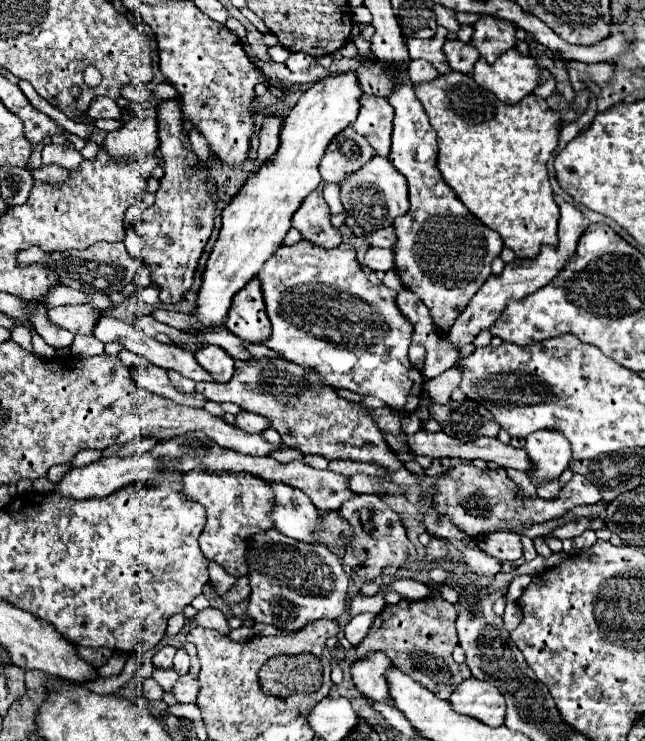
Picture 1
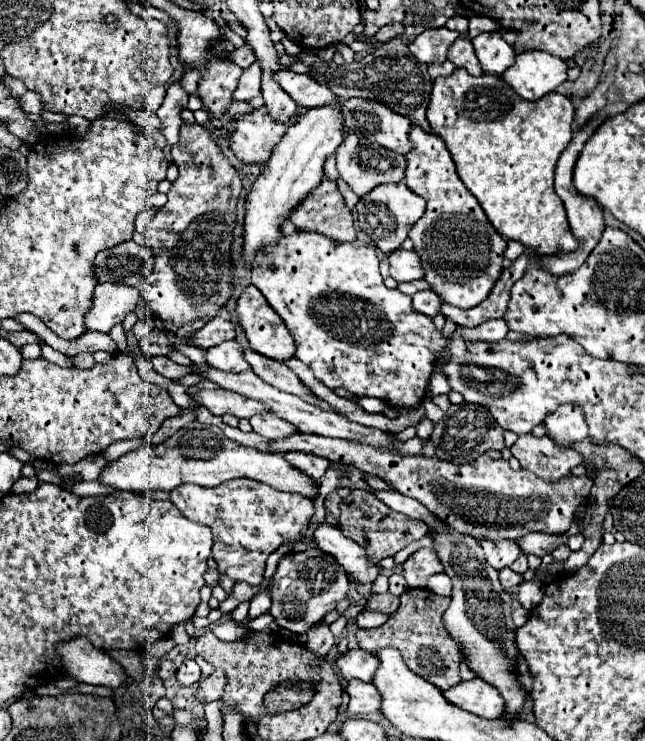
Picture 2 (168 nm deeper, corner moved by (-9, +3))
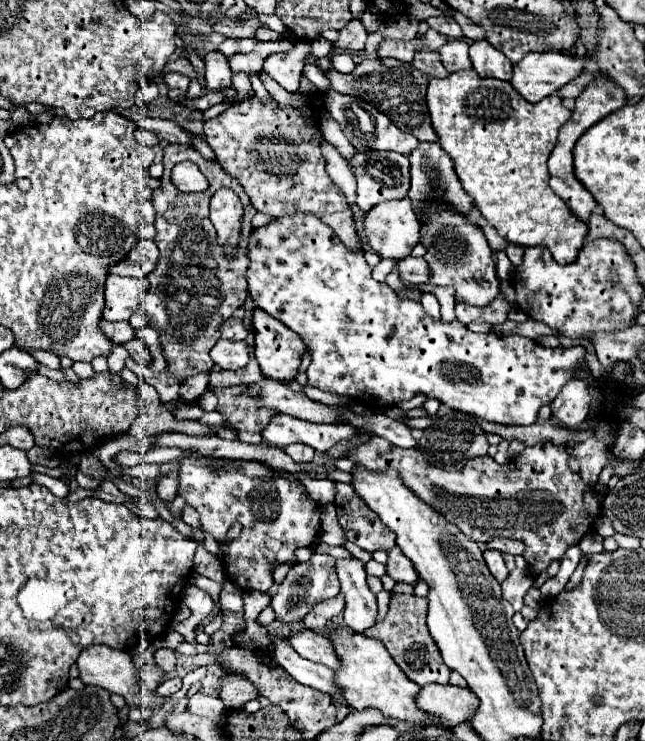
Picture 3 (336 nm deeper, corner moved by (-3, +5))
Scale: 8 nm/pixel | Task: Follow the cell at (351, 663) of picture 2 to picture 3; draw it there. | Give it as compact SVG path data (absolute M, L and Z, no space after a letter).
M305 629L291 635L289 643L301 657L311 659L315 663L323 663L333 671L339 669L339 657L335 655L335 647L331 647L331 641L325 635Z

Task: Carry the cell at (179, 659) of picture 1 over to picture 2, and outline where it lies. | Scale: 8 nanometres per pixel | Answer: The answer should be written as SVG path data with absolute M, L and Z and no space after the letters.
M185 659L181 663L181 667L177 669L177 681L181 687L191 687L199 681L201 677L201 671L199 671L199 665L193 661L193 659Z

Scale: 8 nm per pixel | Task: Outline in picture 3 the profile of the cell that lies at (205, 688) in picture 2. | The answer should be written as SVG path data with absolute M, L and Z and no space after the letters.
M225 673L219 679L219 699L227 705L227 709L239 709L249 699L255 699L259 693L257 689L237 673Z

